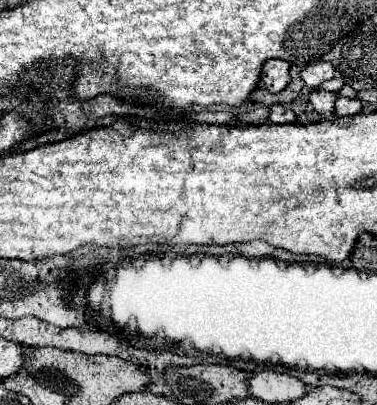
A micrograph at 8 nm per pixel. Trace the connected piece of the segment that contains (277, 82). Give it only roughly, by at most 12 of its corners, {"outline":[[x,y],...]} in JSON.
{"outline":[[266,61],[260,79],[270,93],[290,83],[290,63]]}

